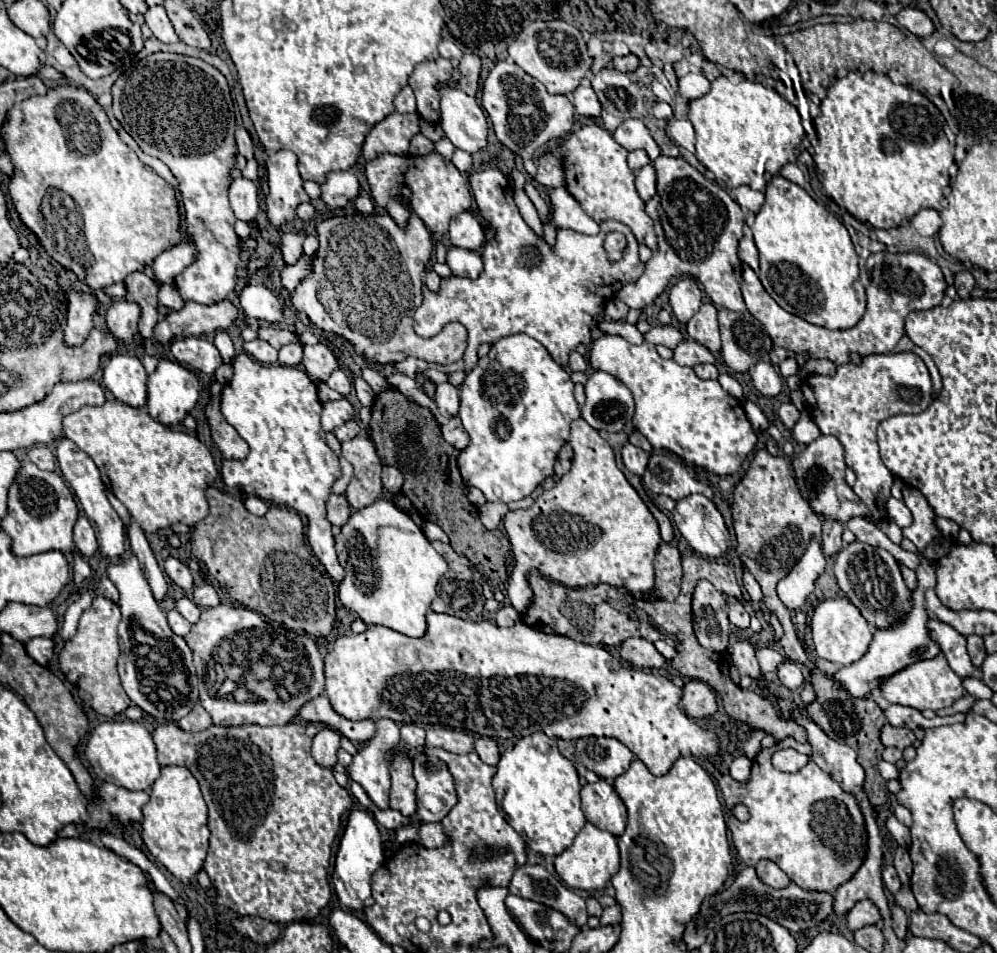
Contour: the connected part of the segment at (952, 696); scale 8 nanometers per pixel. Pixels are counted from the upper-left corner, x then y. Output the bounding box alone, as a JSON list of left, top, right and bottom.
[870,653,964,711]

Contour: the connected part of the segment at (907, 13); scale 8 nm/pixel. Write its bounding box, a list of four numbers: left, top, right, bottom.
[898,7,934,37]

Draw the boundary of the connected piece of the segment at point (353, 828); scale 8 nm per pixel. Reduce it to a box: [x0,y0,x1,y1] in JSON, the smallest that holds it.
[331,809,384,911]

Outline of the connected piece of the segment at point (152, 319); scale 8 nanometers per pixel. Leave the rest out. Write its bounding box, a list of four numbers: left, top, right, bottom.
[126,271,158,339]

